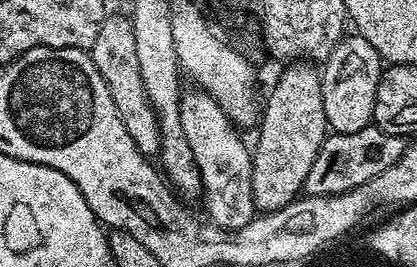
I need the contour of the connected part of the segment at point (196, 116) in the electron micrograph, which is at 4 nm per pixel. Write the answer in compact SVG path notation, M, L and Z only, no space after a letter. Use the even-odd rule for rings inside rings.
M199 88L185 89L181 96L182 127L186 141L194 154L194 161L201 173L204 185L202 204L208 209L211 225L221 226L224 230L240 230L247 222L257 217L258 211L251 188L252 155L253 151L236 135L238 132L234 123L223 113L220 106L210 95Z

